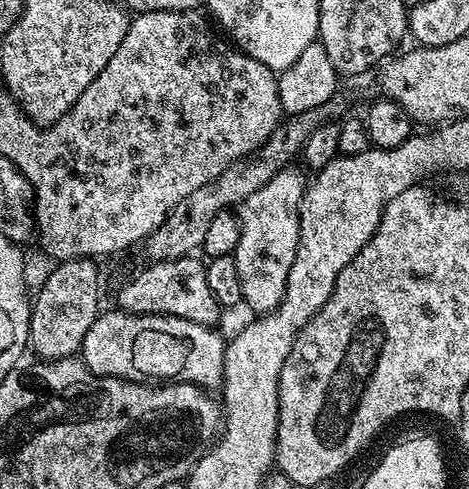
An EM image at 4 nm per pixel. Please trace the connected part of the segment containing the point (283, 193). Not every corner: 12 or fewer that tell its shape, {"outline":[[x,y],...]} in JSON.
{"outline":[[279,171],[235,213],[242,303],[269,314],[299,248],[307,178]]}

